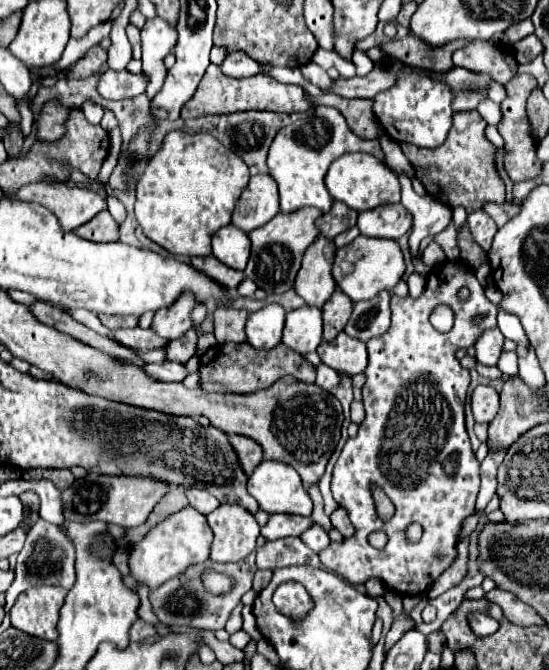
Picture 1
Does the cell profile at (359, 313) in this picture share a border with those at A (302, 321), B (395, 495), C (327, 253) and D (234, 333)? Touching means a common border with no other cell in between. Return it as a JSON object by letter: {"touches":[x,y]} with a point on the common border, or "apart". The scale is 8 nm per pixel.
{"A":"apart","B":{"touches":[389,320]},"C":"apart","D":"apart"}

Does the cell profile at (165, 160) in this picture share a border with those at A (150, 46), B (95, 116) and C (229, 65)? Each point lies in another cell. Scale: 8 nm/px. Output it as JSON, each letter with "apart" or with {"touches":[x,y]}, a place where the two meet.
{"A":"apart","B":"apart","C":"apart"}

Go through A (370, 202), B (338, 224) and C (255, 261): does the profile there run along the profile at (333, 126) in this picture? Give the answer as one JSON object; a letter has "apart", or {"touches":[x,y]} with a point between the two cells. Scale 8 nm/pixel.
{"A":{"touches":[341,156]},"B":{"touches":[330,208]},"C":{"touches":[301,208]}}

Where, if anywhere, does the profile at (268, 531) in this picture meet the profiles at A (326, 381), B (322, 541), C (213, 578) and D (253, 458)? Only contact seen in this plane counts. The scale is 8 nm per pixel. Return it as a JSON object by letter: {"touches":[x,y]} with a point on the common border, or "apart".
{"A":"apart","B":{"touches":[306,530]},"C":"apart","D":"apart"}

